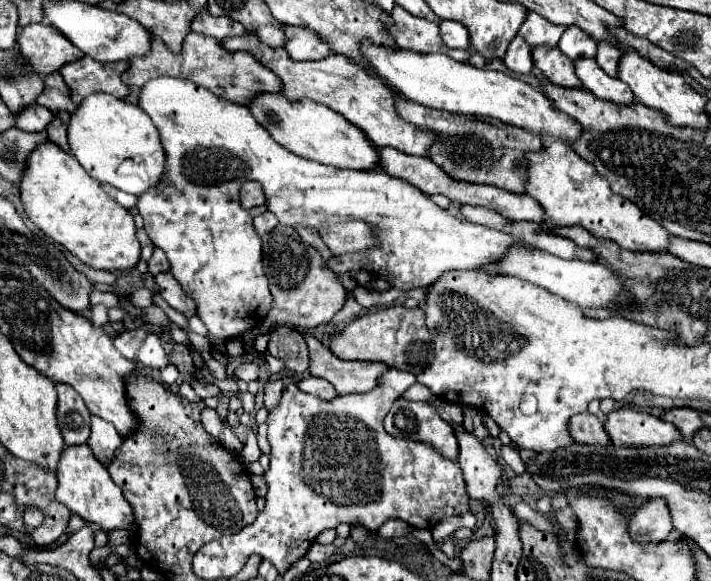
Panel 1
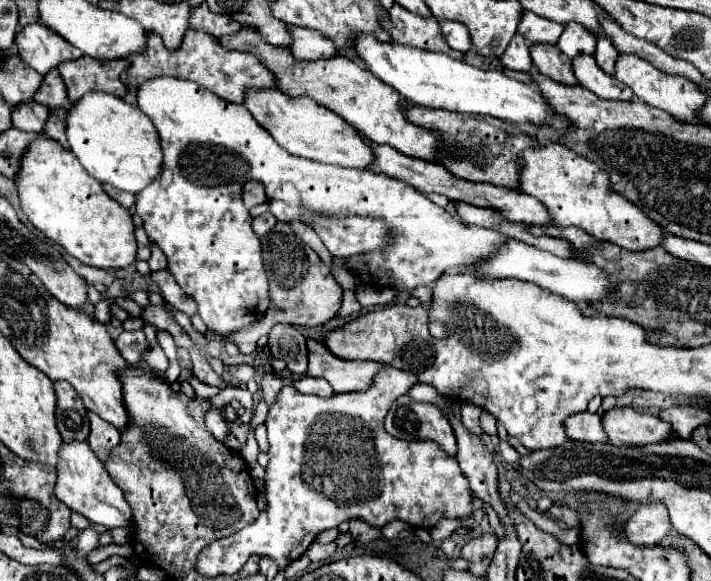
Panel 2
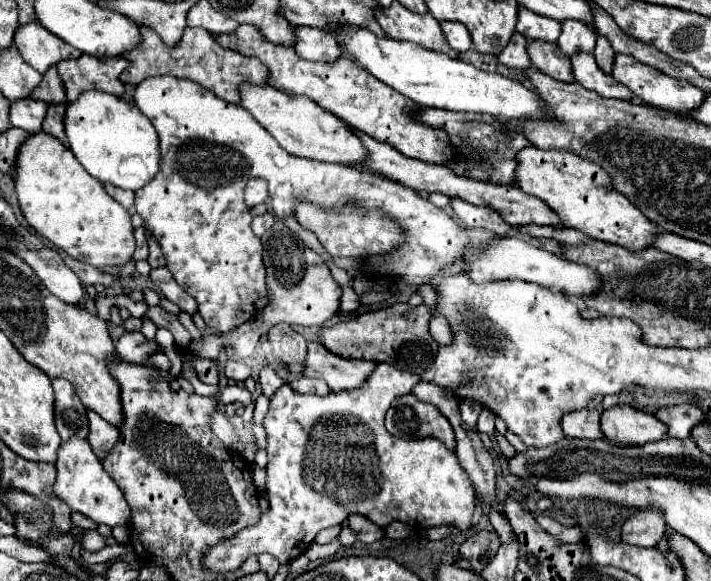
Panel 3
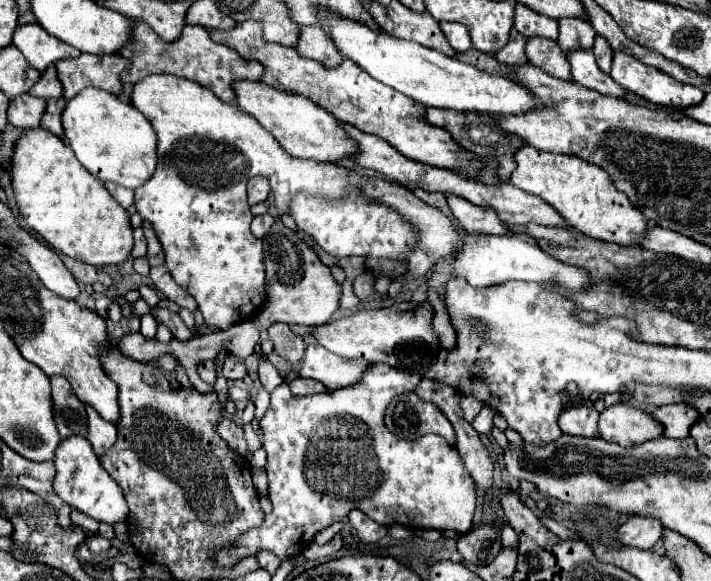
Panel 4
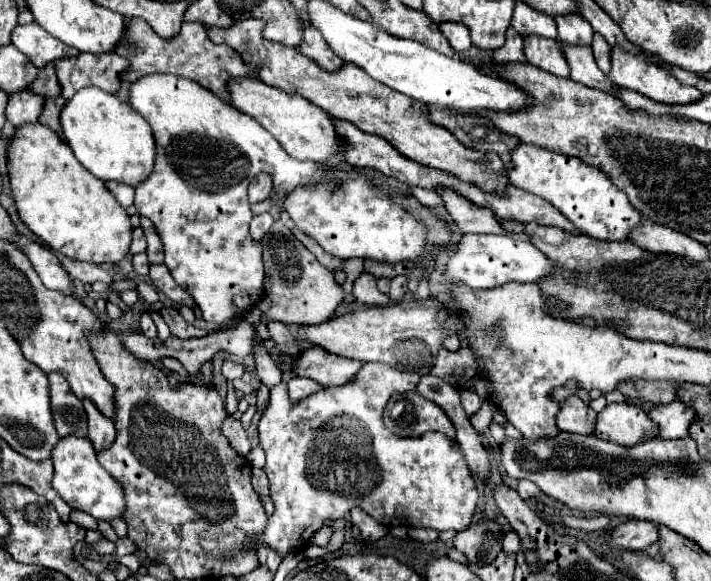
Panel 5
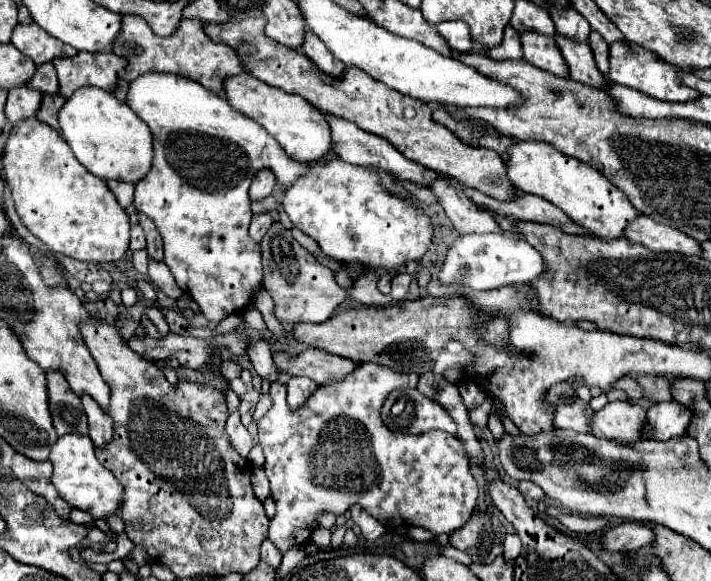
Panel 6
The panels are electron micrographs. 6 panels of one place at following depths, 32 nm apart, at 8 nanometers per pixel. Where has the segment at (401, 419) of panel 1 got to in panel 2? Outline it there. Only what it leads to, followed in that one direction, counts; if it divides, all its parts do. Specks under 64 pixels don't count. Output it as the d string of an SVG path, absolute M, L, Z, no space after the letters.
M410 396L396 398L386 416L386 430L404 440L436 440L450 456L456 454L454 430L434 404L416 402Z

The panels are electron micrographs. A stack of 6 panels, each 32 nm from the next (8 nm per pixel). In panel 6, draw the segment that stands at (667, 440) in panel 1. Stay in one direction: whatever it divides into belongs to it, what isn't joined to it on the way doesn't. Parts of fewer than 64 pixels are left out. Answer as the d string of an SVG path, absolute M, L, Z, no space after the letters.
M608 402L602 410L592 416L592 434L598 438L618 440L630 444L632 440L640 440L640 432L644 426L644 408L632 402Z

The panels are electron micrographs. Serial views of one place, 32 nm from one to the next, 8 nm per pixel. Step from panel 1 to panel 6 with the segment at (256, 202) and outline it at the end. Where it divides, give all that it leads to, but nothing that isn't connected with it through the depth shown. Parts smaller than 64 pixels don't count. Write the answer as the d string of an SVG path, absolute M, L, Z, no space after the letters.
M260 170L256 174L256 178L252 180L252 186L250 186L250 198L252 200L262 200L266 196L270 196L274 192L274 186L276 186L276 176L272 176L272 170Z

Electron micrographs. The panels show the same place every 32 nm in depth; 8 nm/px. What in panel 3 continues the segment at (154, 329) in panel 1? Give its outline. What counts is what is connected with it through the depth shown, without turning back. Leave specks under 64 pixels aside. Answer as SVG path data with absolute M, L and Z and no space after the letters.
M124 332L114 346L124 360L130 360L136 364L148 362L148 358L154 356L156 352L164 352L164 348L158 342L146 340L142 332Z

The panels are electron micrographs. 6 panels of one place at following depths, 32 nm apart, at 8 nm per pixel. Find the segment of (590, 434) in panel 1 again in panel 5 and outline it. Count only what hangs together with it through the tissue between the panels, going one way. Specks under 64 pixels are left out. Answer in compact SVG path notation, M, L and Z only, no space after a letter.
M568 386L556 388L552 392L552 400L560 404L560 412L556 414L556 426L564 432L576 432L576 434L588 434L594 430L596 412L582 402Z

